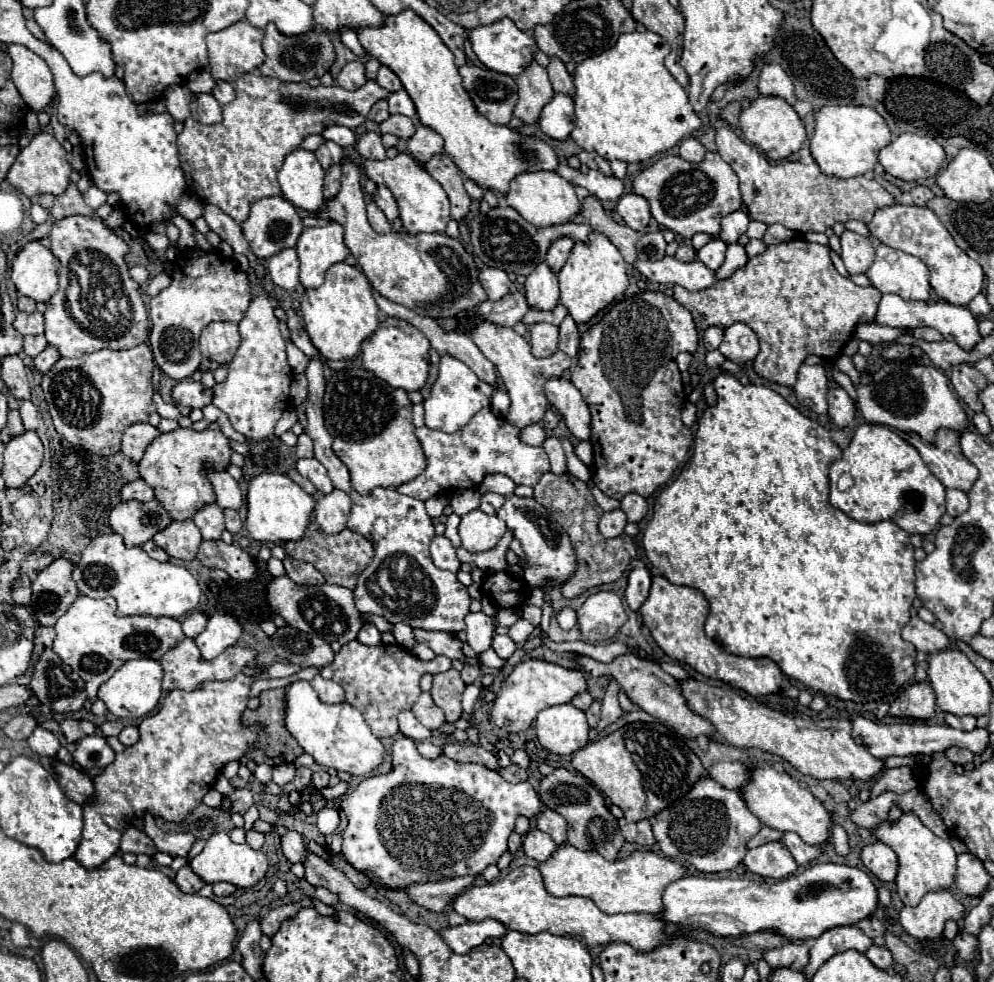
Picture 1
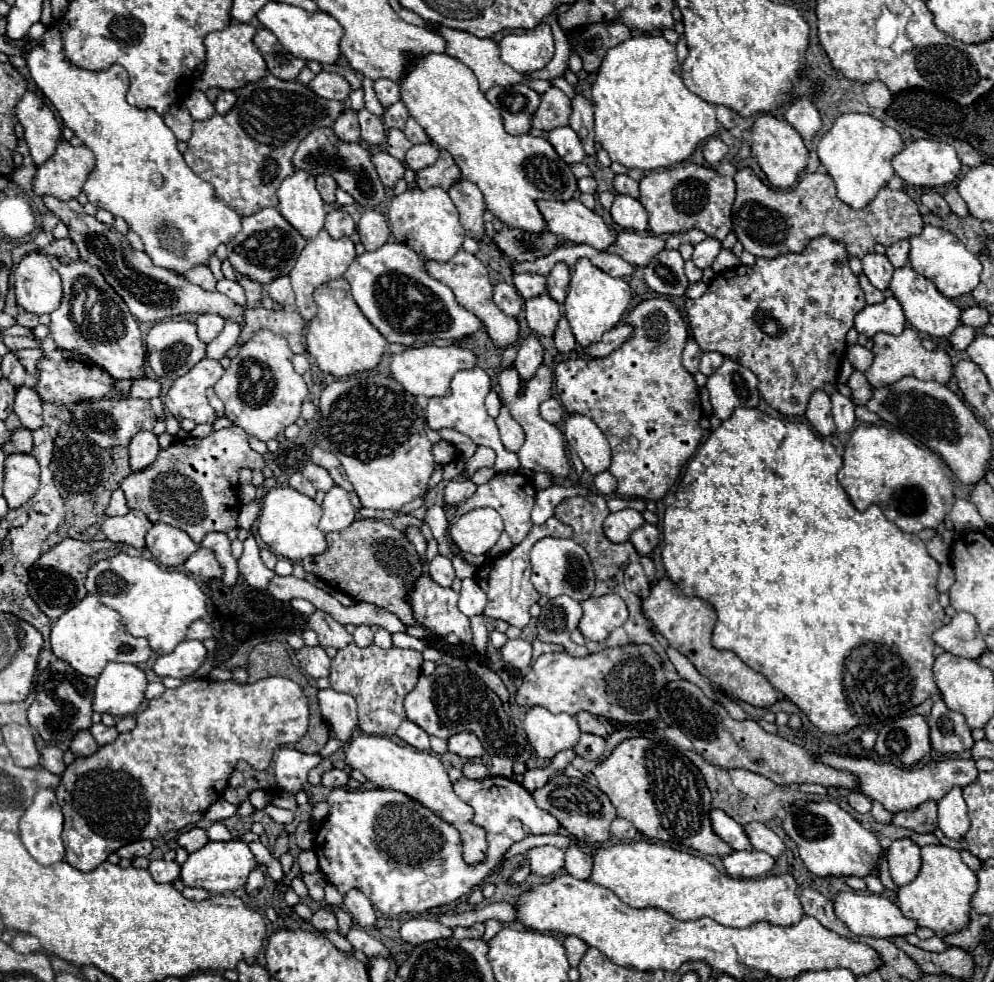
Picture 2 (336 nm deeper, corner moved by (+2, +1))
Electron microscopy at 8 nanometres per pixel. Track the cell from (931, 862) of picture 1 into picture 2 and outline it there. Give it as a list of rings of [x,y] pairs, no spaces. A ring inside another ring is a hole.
[[[928,844],[920,848],[922,866],[918,876],[898,888],[898,906],[906,918],[914,918],[918,926],[934,932],[958,932],[970,920],[970,898],[976,890],[976,872],[972,872],[960,858],[960,852],[942,844]]]

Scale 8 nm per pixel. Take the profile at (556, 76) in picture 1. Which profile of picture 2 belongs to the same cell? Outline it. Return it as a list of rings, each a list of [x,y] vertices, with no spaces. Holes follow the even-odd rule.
[[[576,92],[572,98],[572,116],[570,116],[570,128],[578,134],[582,140],[582,146],[586,154],[594,156],[594,112],[592,112],[592,102],[586,100],[582,94]]]

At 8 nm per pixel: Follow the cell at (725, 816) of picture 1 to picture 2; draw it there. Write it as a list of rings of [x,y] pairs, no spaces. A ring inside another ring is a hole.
[[[712,808],[710,812],[712,830],[716,836],[720,836],[726,844],[730,844],[734,850],[752,850],[752,844],[746,836],[746,830],[742,824],[738,824],[734,818],[730,818],[724,810]]]

